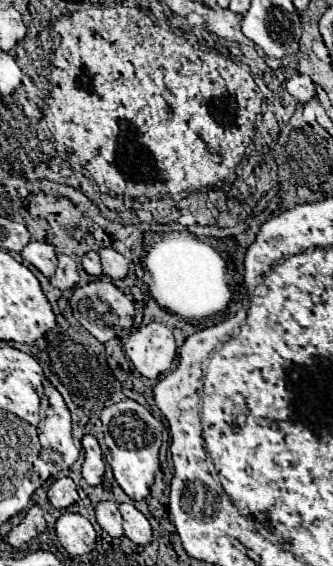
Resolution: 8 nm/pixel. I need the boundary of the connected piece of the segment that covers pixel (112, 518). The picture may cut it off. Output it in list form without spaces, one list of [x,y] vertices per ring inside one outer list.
[[[101,501],[95,505],[95,517],[99,527],[109,533],[111,537],[121,537],[123,535],[123,527],[121,527],[121,513],[117,509],[115,501]]]

